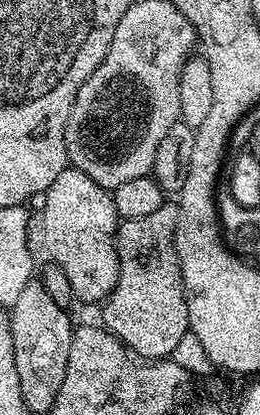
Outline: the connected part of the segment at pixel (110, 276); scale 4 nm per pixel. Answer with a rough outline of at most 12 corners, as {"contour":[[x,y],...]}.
{"contour":[[68,168],[42,195],[43,242],[76,299],[119,275],[112,191]]}

